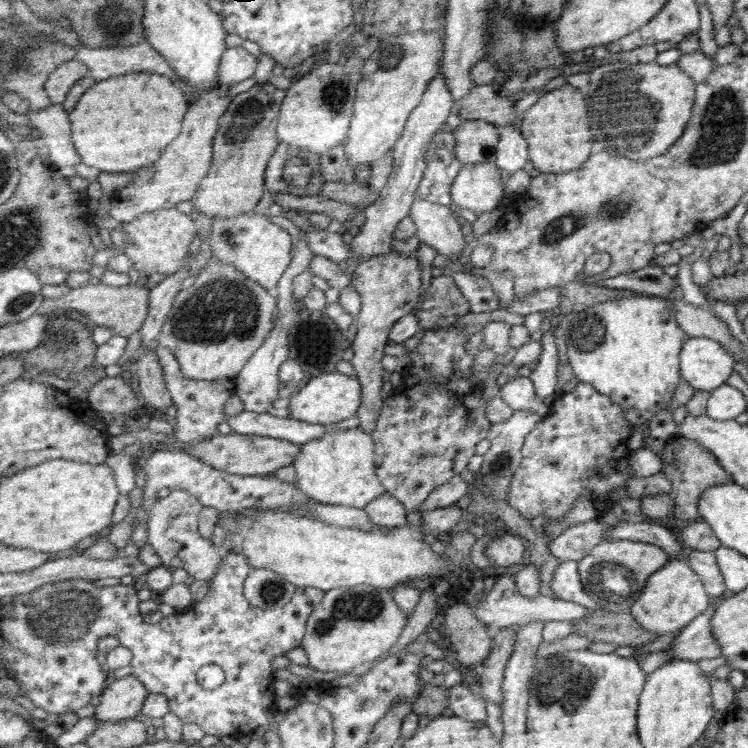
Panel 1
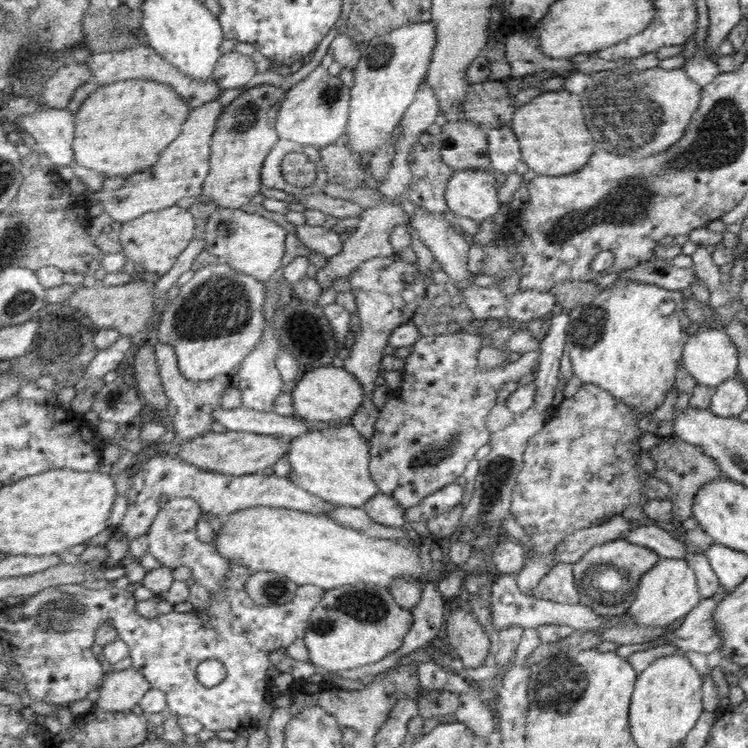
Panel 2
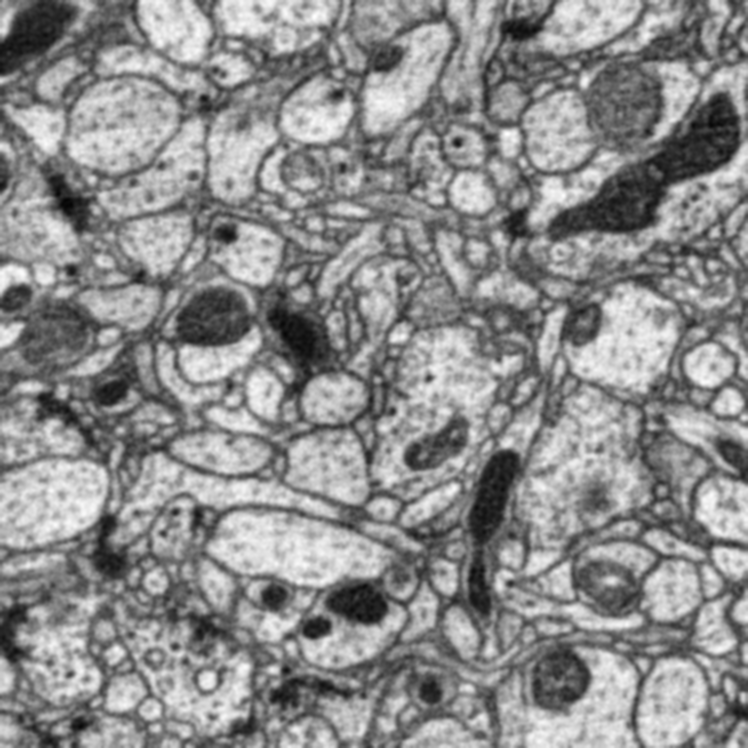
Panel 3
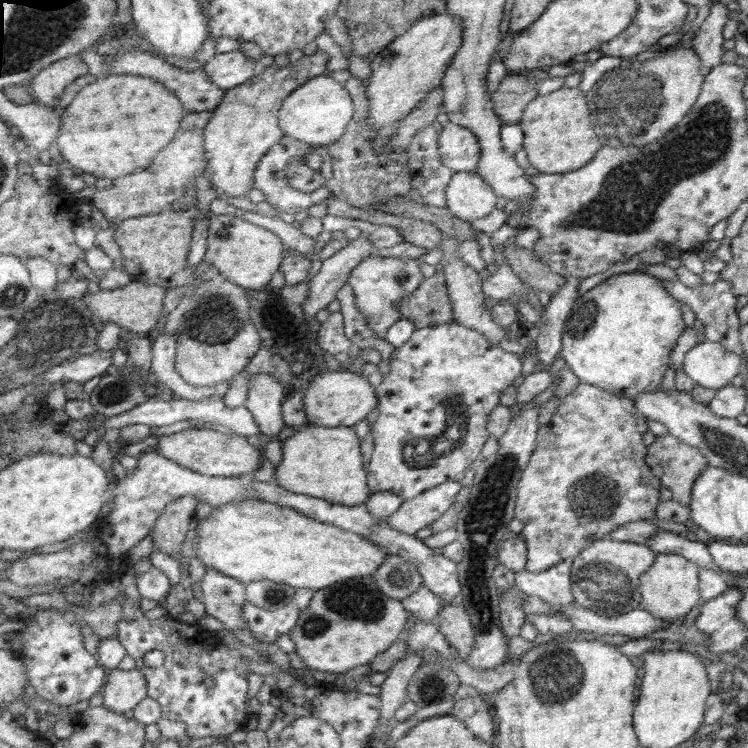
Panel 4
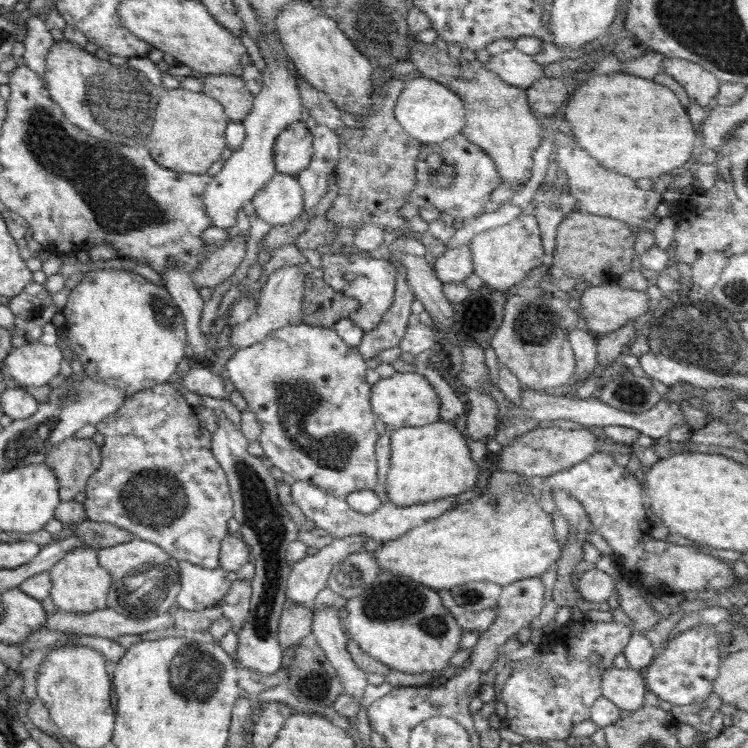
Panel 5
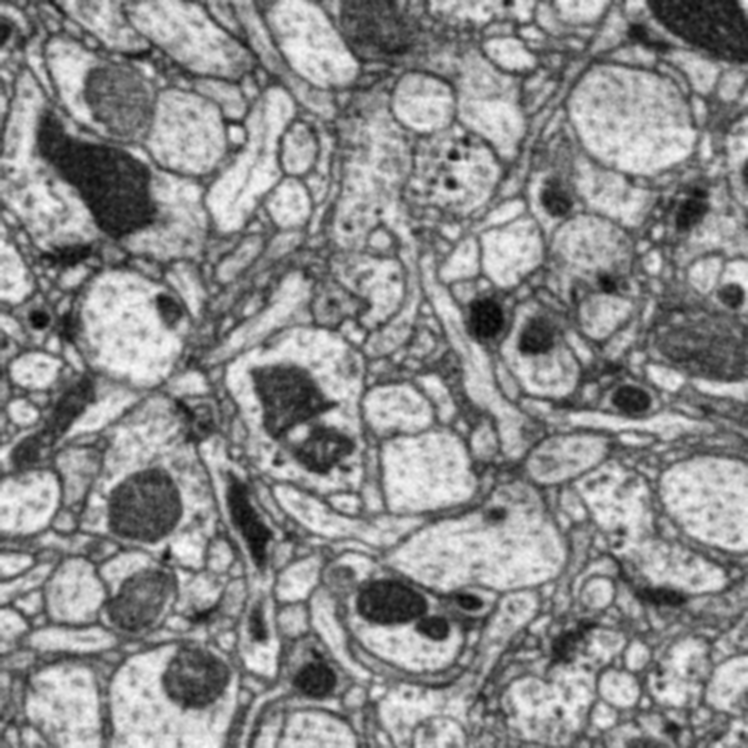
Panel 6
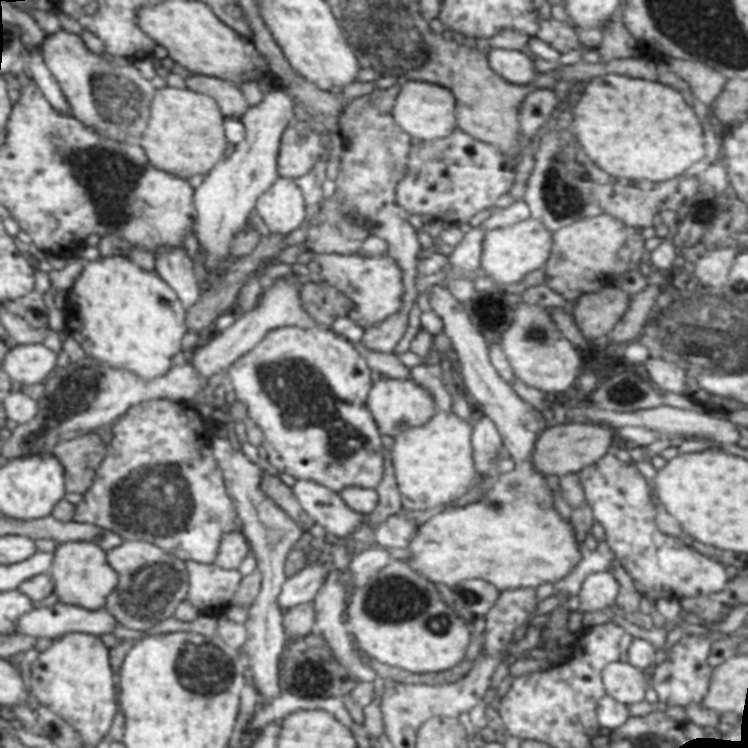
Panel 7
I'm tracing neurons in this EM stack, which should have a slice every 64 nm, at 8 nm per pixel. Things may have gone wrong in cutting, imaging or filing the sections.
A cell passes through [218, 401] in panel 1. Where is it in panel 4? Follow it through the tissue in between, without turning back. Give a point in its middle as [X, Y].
[165, 346]

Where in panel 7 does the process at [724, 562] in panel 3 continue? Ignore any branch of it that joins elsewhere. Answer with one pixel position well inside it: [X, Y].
[8, 550]

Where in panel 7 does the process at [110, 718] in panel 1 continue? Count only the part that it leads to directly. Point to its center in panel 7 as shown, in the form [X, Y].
[621, 682]

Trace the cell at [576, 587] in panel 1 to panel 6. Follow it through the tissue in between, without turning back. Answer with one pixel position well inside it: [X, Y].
[197, 594]

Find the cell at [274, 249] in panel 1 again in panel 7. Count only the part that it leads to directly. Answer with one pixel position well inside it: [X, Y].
[506, 254]

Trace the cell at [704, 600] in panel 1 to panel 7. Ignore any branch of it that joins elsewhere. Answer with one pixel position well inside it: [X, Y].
[81, 572]

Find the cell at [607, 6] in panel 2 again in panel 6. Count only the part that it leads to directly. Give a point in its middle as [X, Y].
[180, 26]

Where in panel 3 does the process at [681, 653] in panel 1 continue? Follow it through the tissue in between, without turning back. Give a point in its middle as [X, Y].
[710, 633]

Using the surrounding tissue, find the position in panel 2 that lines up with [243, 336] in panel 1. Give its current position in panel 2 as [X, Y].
[240, 329]

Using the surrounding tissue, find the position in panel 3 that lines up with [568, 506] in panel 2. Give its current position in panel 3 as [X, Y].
[570, 503]

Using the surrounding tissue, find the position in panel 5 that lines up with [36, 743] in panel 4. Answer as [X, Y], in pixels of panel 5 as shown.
[711, 743]

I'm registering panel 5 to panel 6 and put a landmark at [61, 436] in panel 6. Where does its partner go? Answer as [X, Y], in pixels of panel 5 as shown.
[58, 429]

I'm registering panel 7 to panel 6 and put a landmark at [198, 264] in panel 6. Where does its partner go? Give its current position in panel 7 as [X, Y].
[189, 262]

